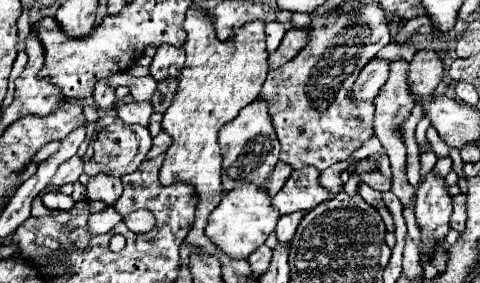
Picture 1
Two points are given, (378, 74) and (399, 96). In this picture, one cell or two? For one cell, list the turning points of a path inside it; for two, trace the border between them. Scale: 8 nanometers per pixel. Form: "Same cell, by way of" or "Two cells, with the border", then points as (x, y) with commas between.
Two cells, with the border (373, 102), (376, 99), (377, 93), (380, 92), (380, 88), (384, 86), (386, 80), (388, 80), (390, 62)

